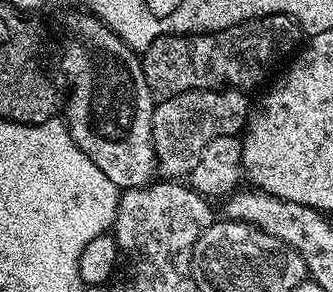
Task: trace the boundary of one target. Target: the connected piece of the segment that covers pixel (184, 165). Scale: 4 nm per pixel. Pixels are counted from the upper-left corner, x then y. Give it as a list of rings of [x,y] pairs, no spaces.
[[[218,89],[213,92],[210,103],[214,106],[214,119],[206,123],[206,131],[198,123],[189,123],[182,115],[173,115],[170,111],[165,111],[165,106],[155,106],[154,116],[152,117],[152,141],[154,142],[154,152],[158,158],[157,174],[166,181],[178,181],[183,177],[189,176],[192,169],[196,169],[196,161],[200,161],[200,149],[210,139],[215,139],[218,135],[238,135],[245,128],[246,117],[250,113],[252,106],[251,100],[246,100],[247,96],[243,92],[233,89]]]

